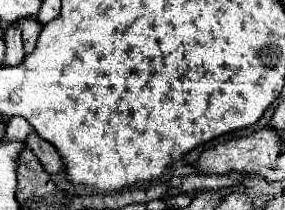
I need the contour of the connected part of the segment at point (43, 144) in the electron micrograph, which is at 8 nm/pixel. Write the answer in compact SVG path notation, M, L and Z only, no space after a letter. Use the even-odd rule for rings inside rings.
M31 131L31 133L27 135L25 145L27 145L27 147L35 153L35 157L43 163L43 167L45 167L47 173L57 173L57 171L61 171L63 163L59 161L57 149L55 149L51 143L47 143L45 139L41 139L41 137L37 135L37 131Z

